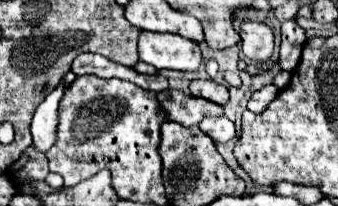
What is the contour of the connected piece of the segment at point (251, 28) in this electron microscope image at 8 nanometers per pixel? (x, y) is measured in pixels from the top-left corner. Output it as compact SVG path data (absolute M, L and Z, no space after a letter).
M242 21L240 37L242 37L242 51L254 53L254 63L264 65L270 61L274 51L274 37L266 23Z

